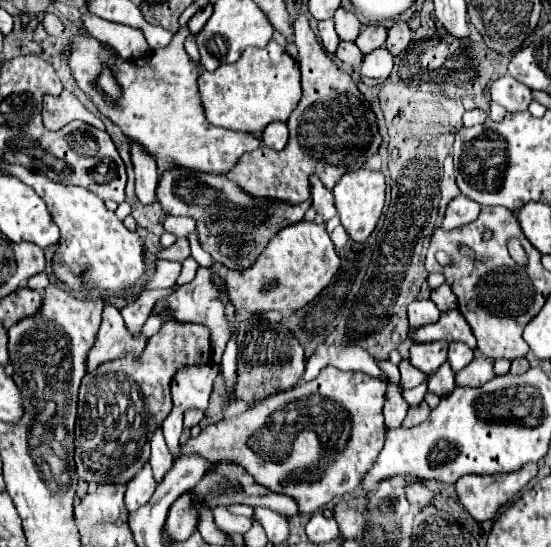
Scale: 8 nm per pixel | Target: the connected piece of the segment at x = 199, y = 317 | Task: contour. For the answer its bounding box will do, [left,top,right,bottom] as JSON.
[152,267,230,365]

